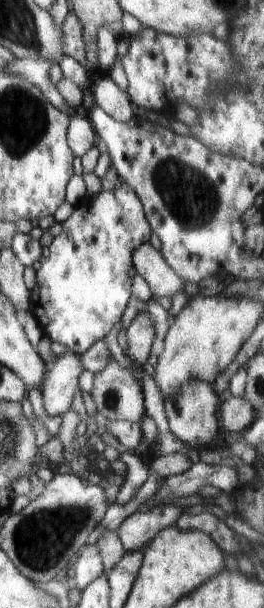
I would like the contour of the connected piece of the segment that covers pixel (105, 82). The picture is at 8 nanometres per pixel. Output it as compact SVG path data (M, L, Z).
M106 74L104 78L96 78L94 82L95 104L100 107L110 118L125 123L134 118L131 98L119 85L116 85Z

